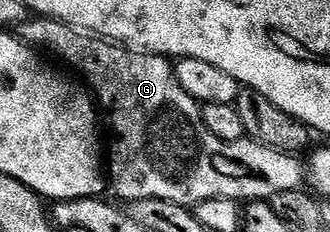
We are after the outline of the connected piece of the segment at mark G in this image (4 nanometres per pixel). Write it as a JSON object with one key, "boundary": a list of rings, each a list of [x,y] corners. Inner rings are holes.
{"boundary":[[[41,16],[31,17],[29,20],[23,21],[21,25],[17,27],[16,34],[27,46],[33,46],[39,51],[45,52],[47,55],[49,55],[48,53],[55,54],[60,61],[67,62],[72,69],[79,70],[79,72],[86,77],[87,83],[85,82],[85,85],[88,87],[89,93],[92,95],[95,103],[104,111],[105,137],[106,134],[110,137],[110,146],[108,142],[108,186],[111,191],[114,189],[115,192],[122,197],[121,201],[123,203],[135,202],[136,200],[164,200],[172,204],[180,204],[181,206],[193,208],[204,200],[216,200],[217,198],[269,200],[280,192],[296,190],[303,185],[304,166],[295,155],[281,154],[278,150],[268,148],[264,144],[254,141],[254,139],[249,136],[236,140],[235,142],[221,142],[220,140],[216,140],[216,136],[212,136],[206,131],[202,127],[202,115],[200,113],[199,103],[195,102],[194,98],[188,96],[188,94],[180,88],[178,81],[175,80],[171,59],[161,54],[144,54],[128,50],[126,47],[119,46],[109,40],[103,40],[97,36],[91,36],[83,31],[77,30],[74,26],[69,26],[67,22],[61,22],[55,18],[44,18]]]}

